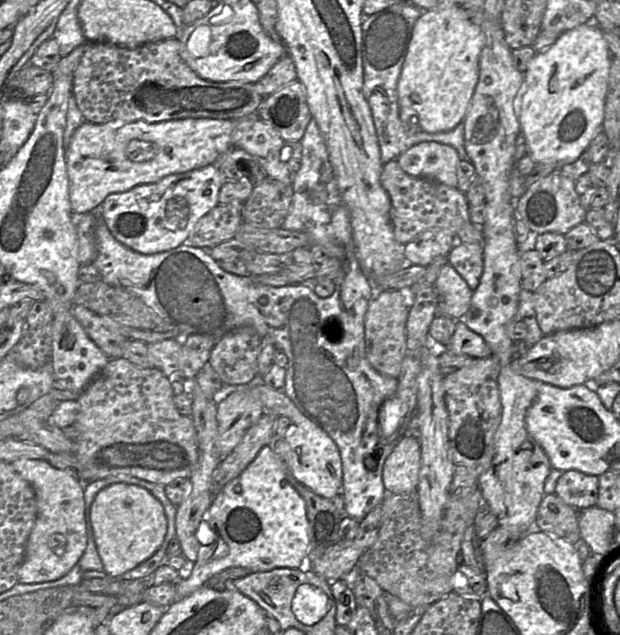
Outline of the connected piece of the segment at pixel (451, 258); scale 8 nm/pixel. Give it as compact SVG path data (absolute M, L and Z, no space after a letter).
M456 241L448 254L448 264L455 269L472 291L477 288L483 272L481 249Z

